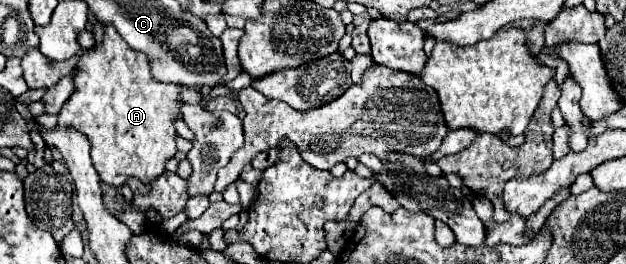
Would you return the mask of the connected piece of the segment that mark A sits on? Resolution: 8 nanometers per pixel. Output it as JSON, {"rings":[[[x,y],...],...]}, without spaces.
{"rings":[[[104,25],[104,41],[100,47],[90,51],[82,57],[78,63],[78,75],[74,77],[76,91],[64,103],[58,115],[58,125],[66,127],[72,125],[78,131],[82,131],[90,143],[92,143],[92,161],[94,167],[104,183],[114,185],[120,189],[128,177],[138,177],[140,181],[148,183],[164,173],[166,159],[174,157],[176,143],[174,143],[174,117],[180,113],[178,101],[180,101],[180,85],[172,83],[160,83],[152,77],[146,55],[140,55],[138,51],[132,51],[124,39],[116,33],[114,27]]]}

